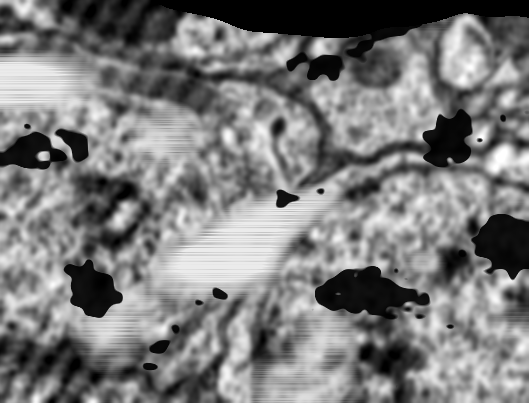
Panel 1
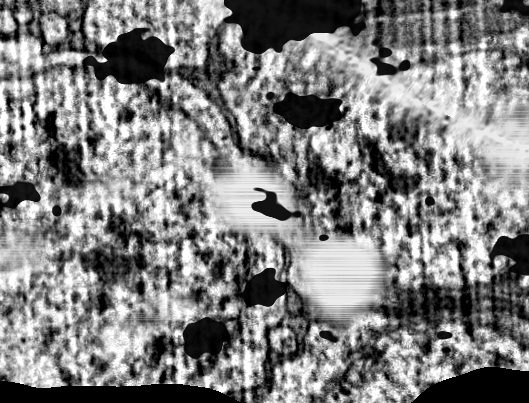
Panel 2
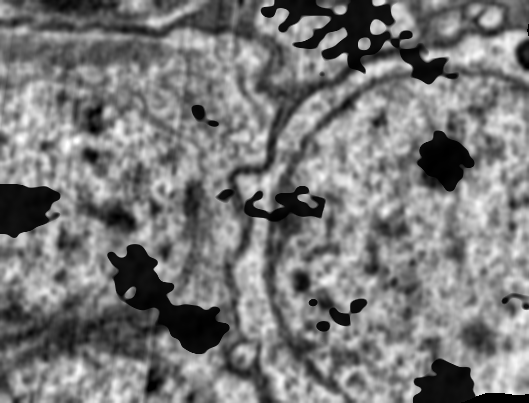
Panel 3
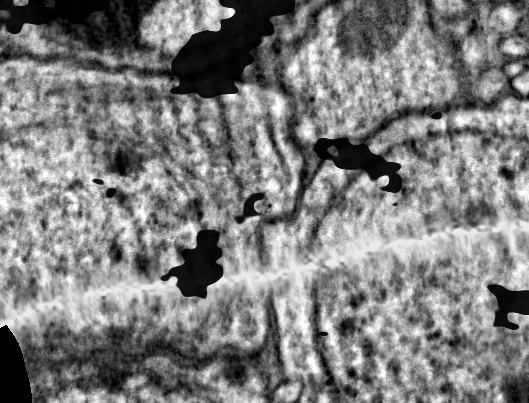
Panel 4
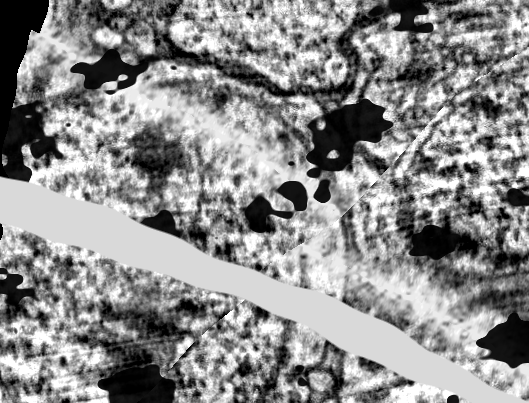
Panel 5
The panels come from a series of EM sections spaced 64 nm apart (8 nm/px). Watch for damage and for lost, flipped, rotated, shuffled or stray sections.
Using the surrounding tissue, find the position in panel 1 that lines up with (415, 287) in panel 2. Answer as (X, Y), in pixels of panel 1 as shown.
(89, 343)

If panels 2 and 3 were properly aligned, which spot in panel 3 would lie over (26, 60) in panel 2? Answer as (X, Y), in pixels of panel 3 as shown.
(473, 56)

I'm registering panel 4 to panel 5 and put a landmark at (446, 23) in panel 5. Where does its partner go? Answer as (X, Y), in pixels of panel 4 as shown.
(193, 100)

